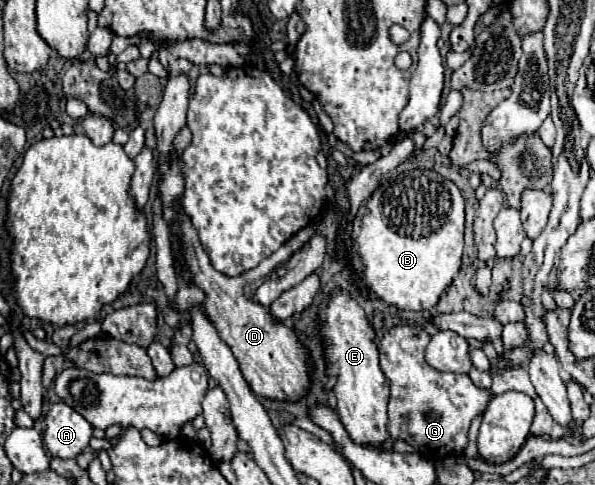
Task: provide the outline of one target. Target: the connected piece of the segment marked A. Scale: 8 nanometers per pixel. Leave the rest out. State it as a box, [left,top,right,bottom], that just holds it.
[44,402,92,458]

